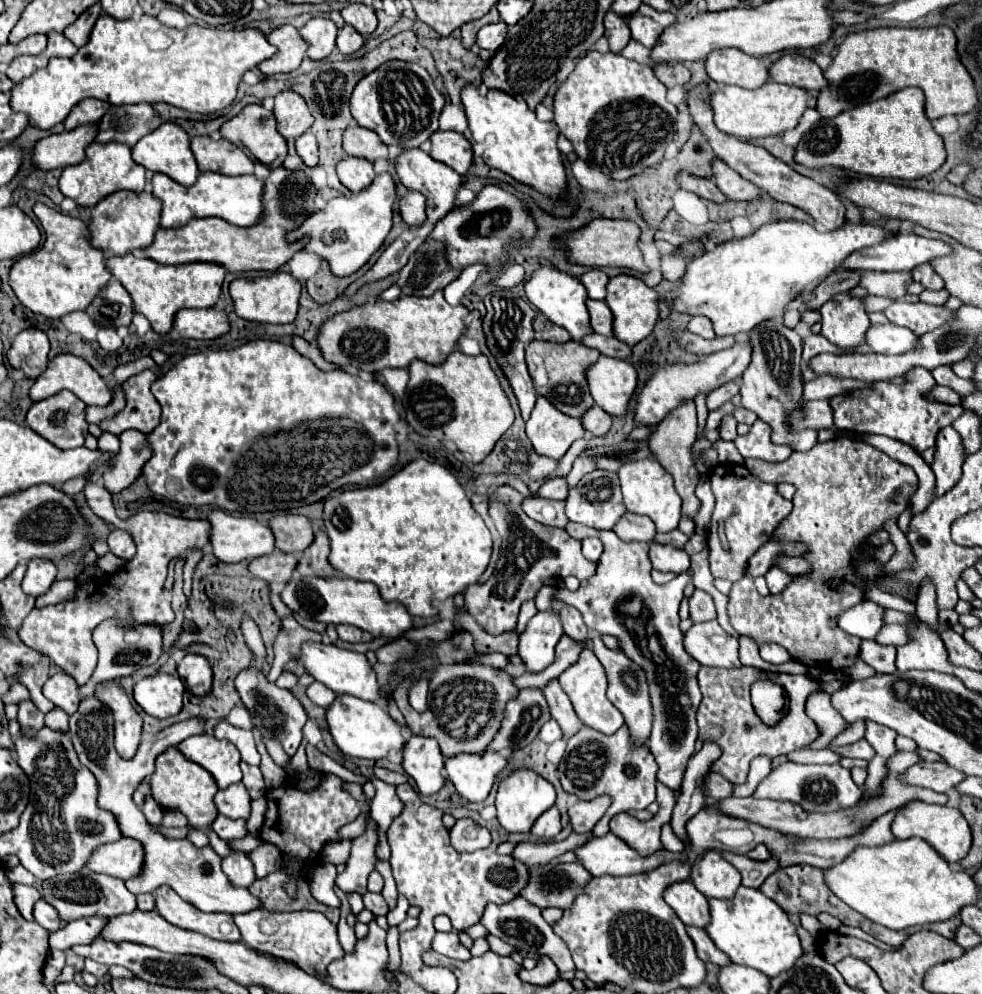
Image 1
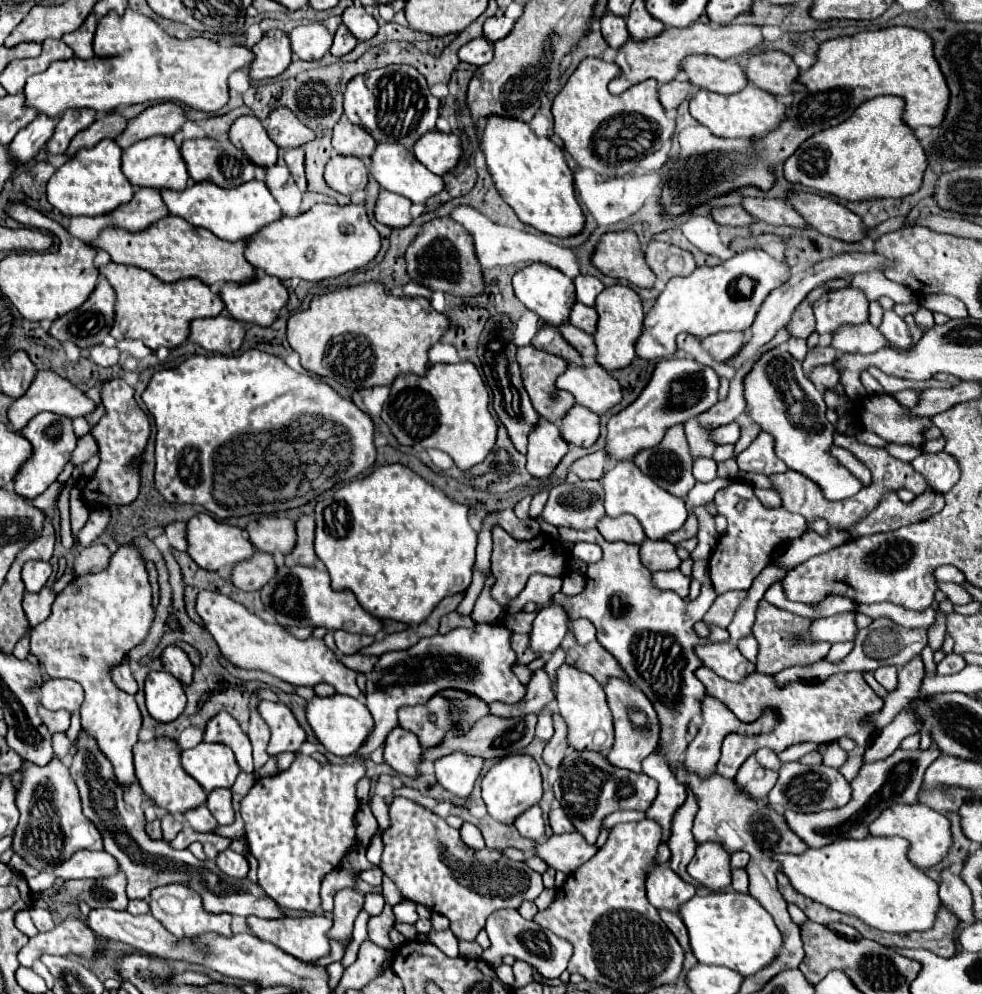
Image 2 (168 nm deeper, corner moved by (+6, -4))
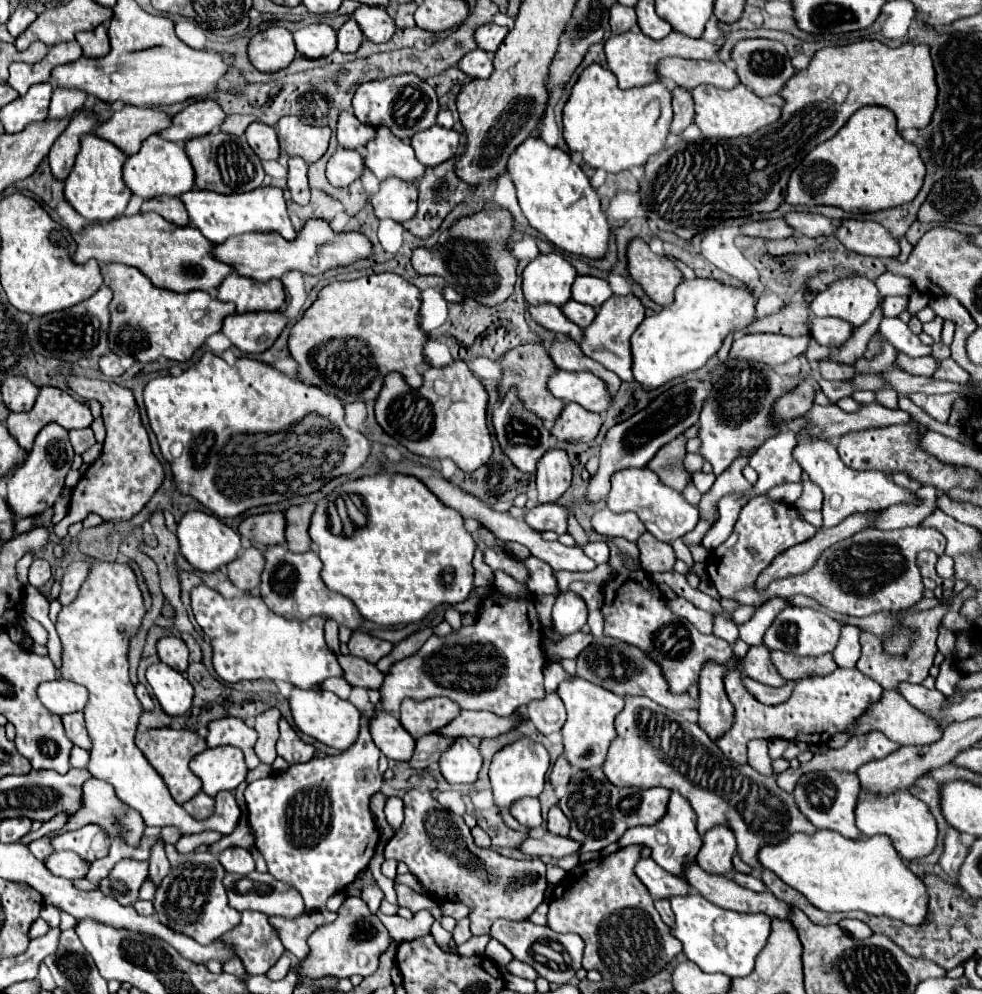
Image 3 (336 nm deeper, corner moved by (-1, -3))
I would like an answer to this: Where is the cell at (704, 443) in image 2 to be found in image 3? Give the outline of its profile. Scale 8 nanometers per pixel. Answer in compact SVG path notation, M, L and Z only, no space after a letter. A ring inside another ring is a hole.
M686 453L686 457L684 457L684 469L692 475L692 473L696 473L700 467L702 467L702 457L698 457L698 453Z

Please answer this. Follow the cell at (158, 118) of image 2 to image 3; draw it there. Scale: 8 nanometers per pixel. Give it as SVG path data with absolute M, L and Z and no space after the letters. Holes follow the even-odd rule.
M198 101L188 105L182 113L174 117L174 127L162 131L160 137L168 141L188 141L200 135L212 133L226 121L226 113L216 101Z

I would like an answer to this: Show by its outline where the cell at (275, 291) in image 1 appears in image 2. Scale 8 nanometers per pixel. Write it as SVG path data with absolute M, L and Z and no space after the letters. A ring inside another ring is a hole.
M261 274L247 284L223 284L219 294L235 320L259 326L271 326L289 302L283 282L269 274Z

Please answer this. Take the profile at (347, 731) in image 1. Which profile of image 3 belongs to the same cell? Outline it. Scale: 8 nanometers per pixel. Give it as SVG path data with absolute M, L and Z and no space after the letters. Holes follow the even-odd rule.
M294 689L288 697L288 703L290 703L294 723L304 735L308 735L328 747L334 747L338 751L348 749L356 741L358 729L360 729L360 711L350 701L344 701L324 689L316 689L316 691L314 689L310 689L310 691Z

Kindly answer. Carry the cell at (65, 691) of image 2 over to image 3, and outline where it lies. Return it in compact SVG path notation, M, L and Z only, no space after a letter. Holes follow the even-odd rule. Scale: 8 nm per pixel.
M54 679L38 687L38 699L42 701L42 705L60 717L82 711L86 705L86 697L88 693L84 687L66 679Z

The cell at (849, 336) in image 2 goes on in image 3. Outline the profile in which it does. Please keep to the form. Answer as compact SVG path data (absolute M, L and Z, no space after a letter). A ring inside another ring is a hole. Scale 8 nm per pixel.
M810 315L806 327L812 339L826 347L842 347L852 335L852 325L846 325L846 321L838 321L834 317Z

